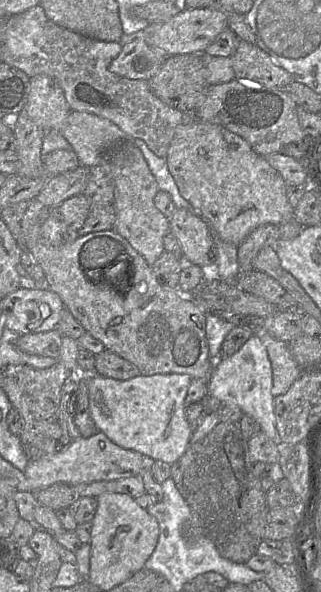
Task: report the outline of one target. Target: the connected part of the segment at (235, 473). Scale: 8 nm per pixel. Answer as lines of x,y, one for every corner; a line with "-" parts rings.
219,422
201,441
189,444
183,456
171,465
171,478
193,511
196,511
219,554
235,563
246,563
257,553
264,540
269,507
261,480
254,475
248,441
242,434
239,423

